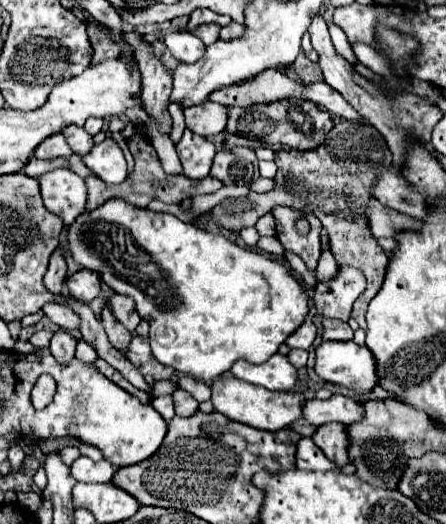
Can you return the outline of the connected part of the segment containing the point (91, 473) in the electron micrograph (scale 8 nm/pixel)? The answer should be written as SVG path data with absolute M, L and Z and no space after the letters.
M78 457L70 465L70 475L80 483L110 483L116 467L102 459L100 463L94 463L90 457Z

